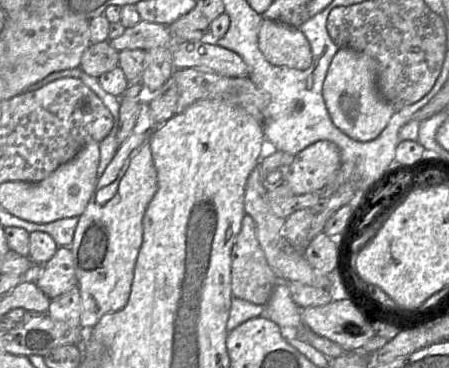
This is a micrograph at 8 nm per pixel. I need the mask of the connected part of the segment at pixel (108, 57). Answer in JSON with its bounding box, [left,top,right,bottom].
[80,41,119,78]

